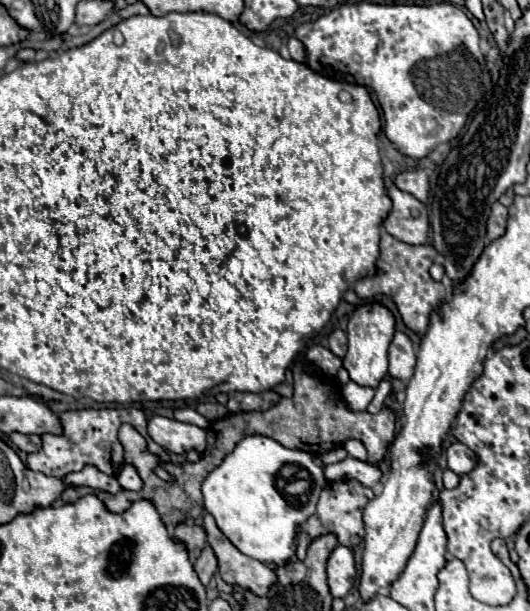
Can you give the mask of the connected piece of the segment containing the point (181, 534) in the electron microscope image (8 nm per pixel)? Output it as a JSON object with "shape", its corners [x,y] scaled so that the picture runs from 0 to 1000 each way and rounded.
{"shape":[[[366,856],[332,859],[325,866],[325,879],[351,895],[351,902],[358,908],[358,918],[370,918],[377,912],[381,895],[389,892],[389,872],[385,872],[385,866],[370,863]]]}

